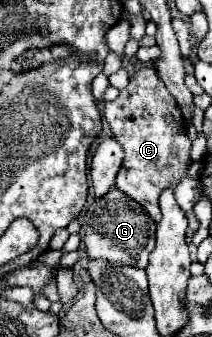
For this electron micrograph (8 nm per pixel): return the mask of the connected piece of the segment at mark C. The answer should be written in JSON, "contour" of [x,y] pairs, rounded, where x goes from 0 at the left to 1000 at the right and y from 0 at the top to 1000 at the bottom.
{"contour":[[[660,199],[604,258],[566,282],[491,312],[491,353],[585,442],[585,478],[547,519],[547,555],[613,591],[651,596],[726,656],[755,656],[745,585],[783,555],[830,555],[877,507],[896,472],[896,418],[877,407],[877,371],[858,335],[745,234],[726,199]]]}

